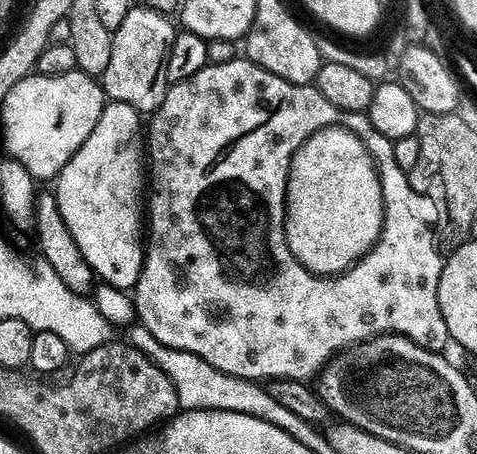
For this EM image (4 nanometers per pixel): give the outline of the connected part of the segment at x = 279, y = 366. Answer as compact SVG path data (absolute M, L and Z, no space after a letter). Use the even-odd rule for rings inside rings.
M249 59L242 61L226 61L223 65L207 64L199 73L195 73L177 83L171 84L165 90L162 103L153 110L151 121L148 121L148 181L156 181L158 187L164 189L174 189L174 195L160 195L164 197L166 203L174 203L178 207L180 217L182 217L182 227L188 233L188 247L190 247L190 257L194 257L188 275L184 271L176 271L176 279L172 279L170 285L164 285L158 291L152 289L139 289L142 297L132 297L136 315L144 315L144 320L140 323L148 323L147 331L161 343L167 345L169 349L179 349L185 353L196 355L204 359L212 367L224 371L233 377L239 377L245 381L255 383L269 383L271 381L305 381L313 382L321 374L322 370L346 350L362 344L373 337L383 336L404 336L418 346L424 346L434 352L443 352L445 345L450 341L450 332L444 323L444 317L438 306L439 279L442 277L442 267L444 264L443 254L440 255L436 245L436 235L432 225L436 224L440 215L441 206L430 197L413 193L409 189L410 183L405 173L398 167L398 161L394 157L393 144L387 142L385 138L378 134L371 134L367 138L368 149L375 156L378 164L379 174L386 178L392 174L392 199L390 195L390 207L397 211L393 221L387 224L384 231L384 243L387 243L386 250L383 246L372 249L366 257L356 263L352 268L343 274L333 277L315 276L310 273L305 266L298 264L290 253L289 245L284 240L284 226L286 223L286 185L289 183L290 164L298 149L316 132L330 126L341 126L344 121L344 114L328 99L320 95L320 91L314 85L293 85L276 75L272 75L268 70L260 68ZM266 265L278 265L271 275L270 281L266 281Z

